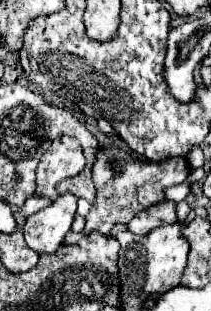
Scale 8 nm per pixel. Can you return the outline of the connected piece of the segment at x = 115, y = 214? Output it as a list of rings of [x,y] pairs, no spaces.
[[[115,139],[115,145],[99,149],[97,161],[93,165],[93,181],[97,187],[97,199],[89,215],[85,217],[87,225],[81,233],[68,231],[64,243],[74,245],[91,231],[101,231],[103,235],[109,235],[117,223],[129,223],[147,205],[163,201],[163,189],[183,183],[189,177],[189,173],[191,169],[185,157],[173,157],[161,163],[133,159],[129,147],[121,139]]]

